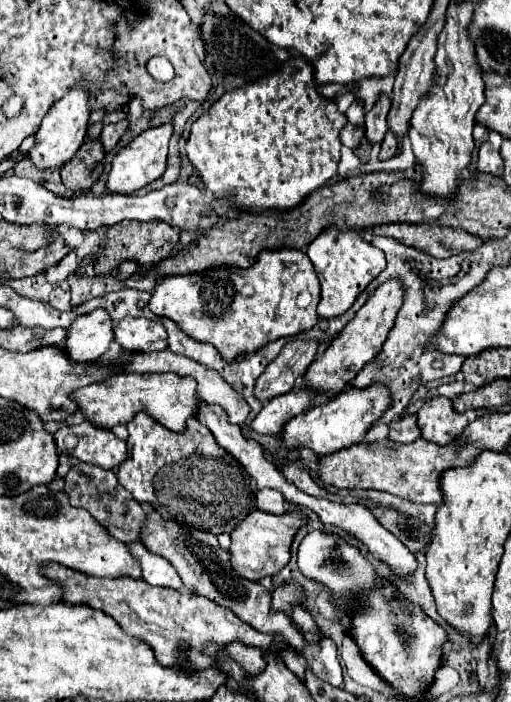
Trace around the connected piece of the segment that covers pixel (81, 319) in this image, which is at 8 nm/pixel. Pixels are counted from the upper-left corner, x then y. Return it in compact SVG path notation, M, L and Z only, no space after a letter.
M104 310L78 316L66 330L62 348L68 358L80 364L96 362L112 342L112 320Z

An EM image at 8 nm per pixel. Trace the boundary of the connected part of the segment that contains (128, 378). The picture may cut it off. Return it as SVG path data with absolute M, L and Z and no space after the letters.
M114 374L108 376L102 382L94 382L90 386L84 386L70 394L70 398L76 402L78 412L86 416L88 422L92 422L96 428L110 430L118 424L128 424L136 412L148 412L156 422L170 430L184 428L186 420L196 414L196 382L192 378L180 378L172 374Z

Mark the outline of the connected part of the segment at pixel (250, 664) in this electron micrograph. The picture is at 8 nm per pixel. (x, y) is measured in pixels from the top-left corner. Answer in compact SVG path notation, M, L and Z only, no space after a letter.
M232 642L226 646L226 654L228 658L236 660L242 670L246 672L246 676L258 676L266 666L264 660L264 650L252 650L252 646L246 646L242 642Z

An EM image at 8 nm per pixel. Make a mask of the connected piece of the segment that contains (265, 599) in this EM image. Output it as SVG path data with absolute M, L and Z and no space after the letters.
M150 508L146 512L146 520L140 530L140 540L152 554L164 556L176 568L176 572L180 574L188 590L198 592L200 596L206 596L214 600L216 604L222 604L224 608L230 608L242 622L250 624L252 628L260 632L282 634L304 658L312 658L320 650L320 646L312 646L304 642L302 634L292 626L290 618L284 612L270 612L270 592L256 582L248 582L246 578L240 578L232 570L228 550L220 548L214 534L196 530L196 528L188 528L188 526L180 526L174 520L164 520L158 510Z

